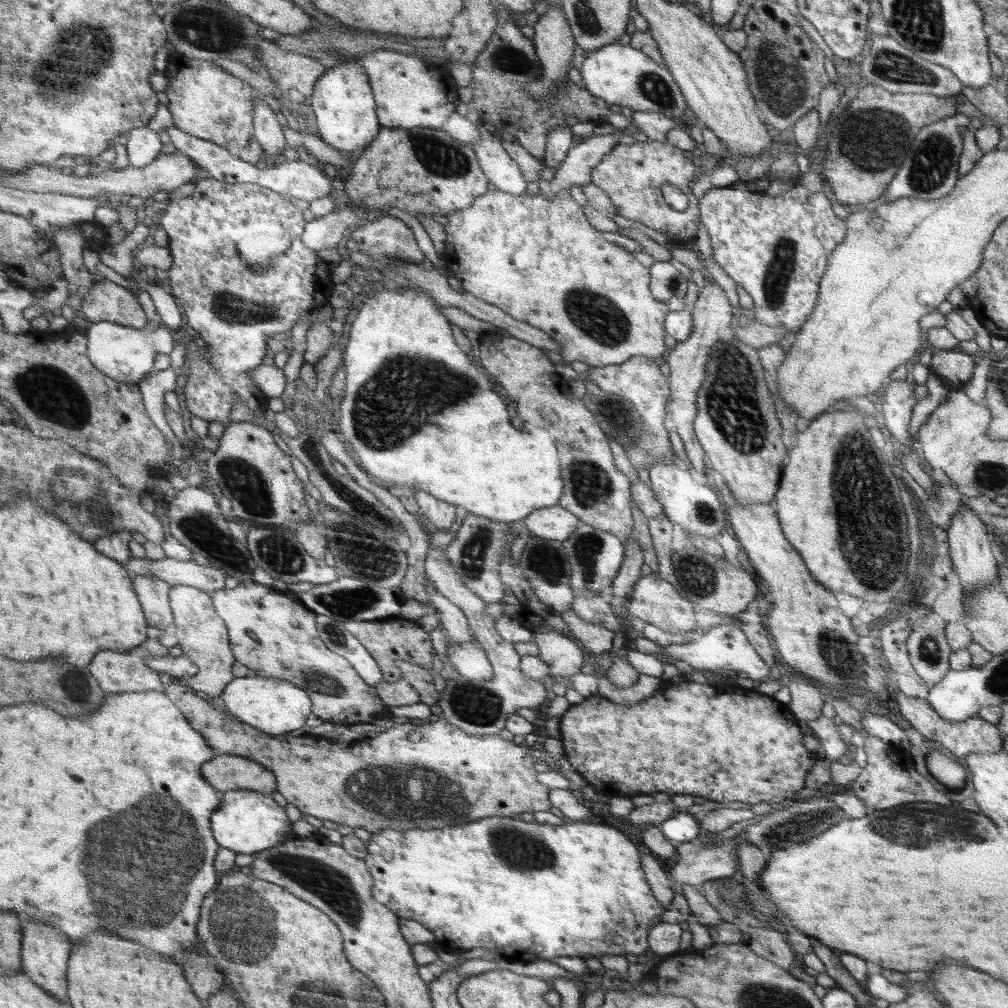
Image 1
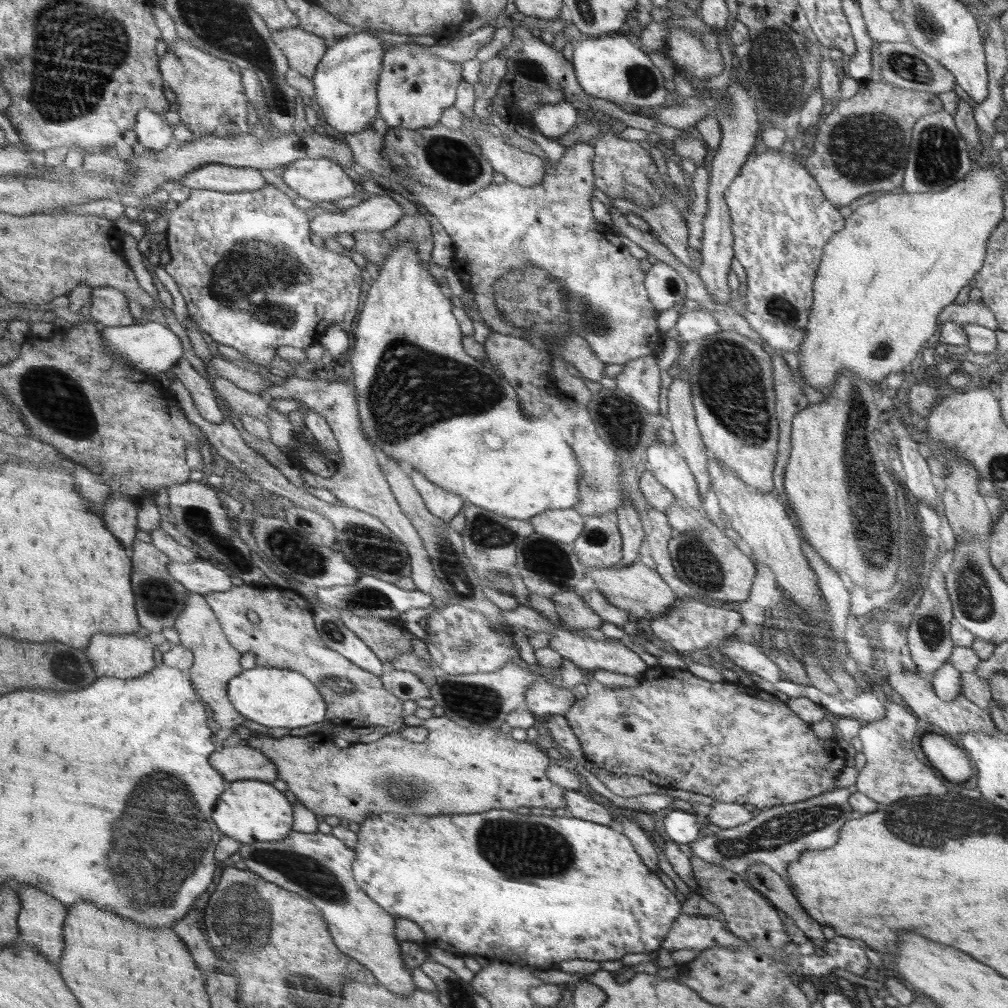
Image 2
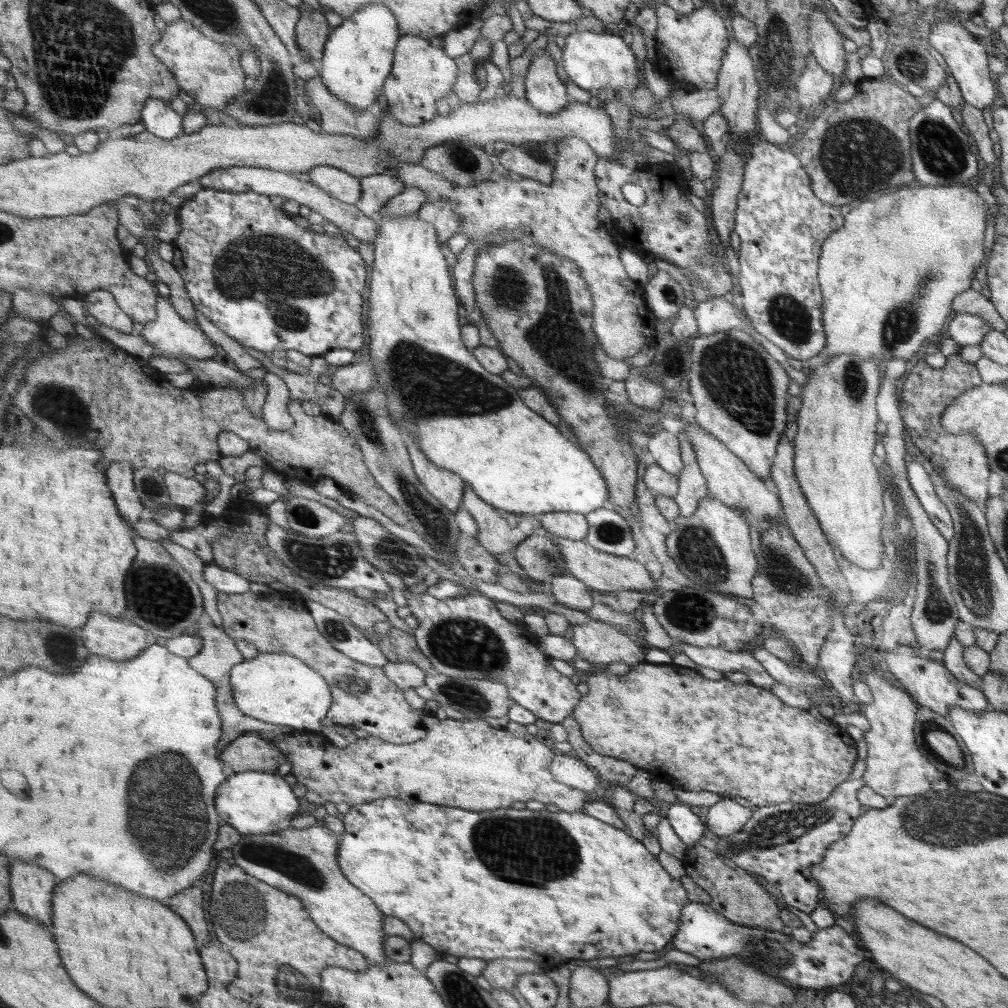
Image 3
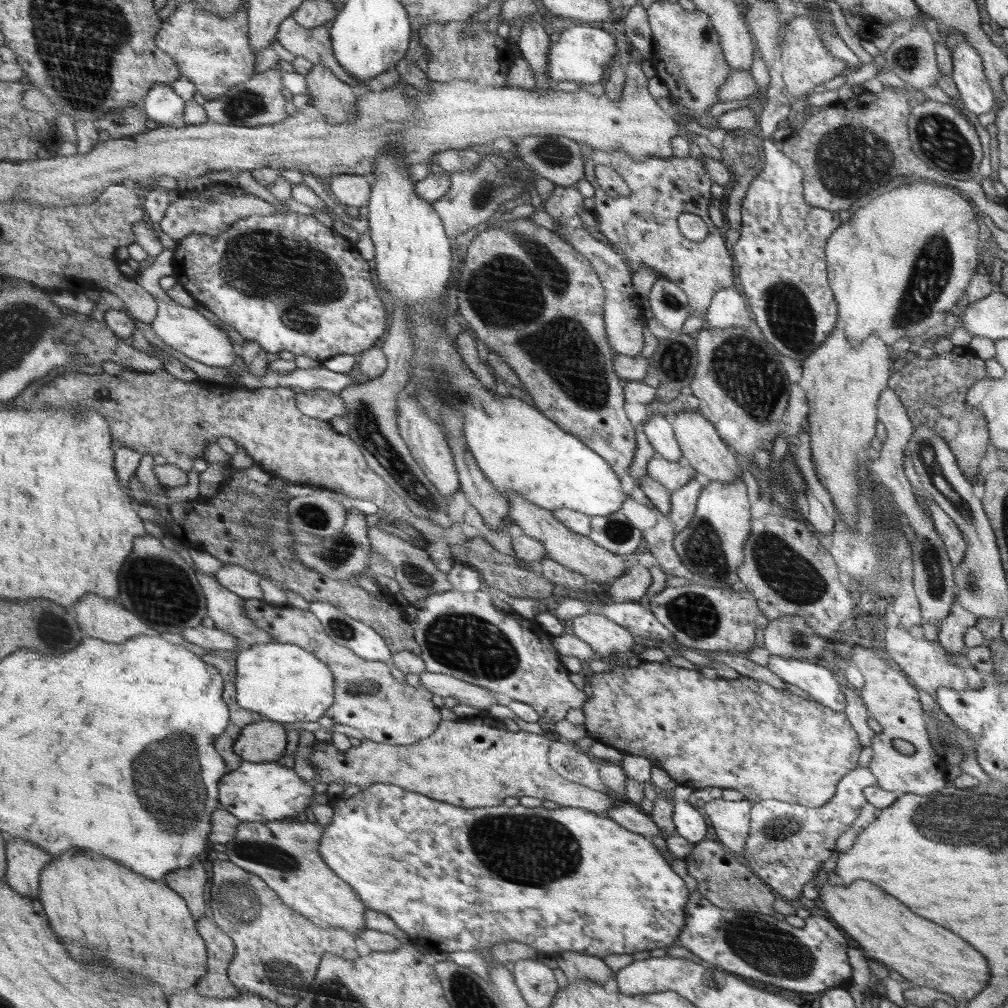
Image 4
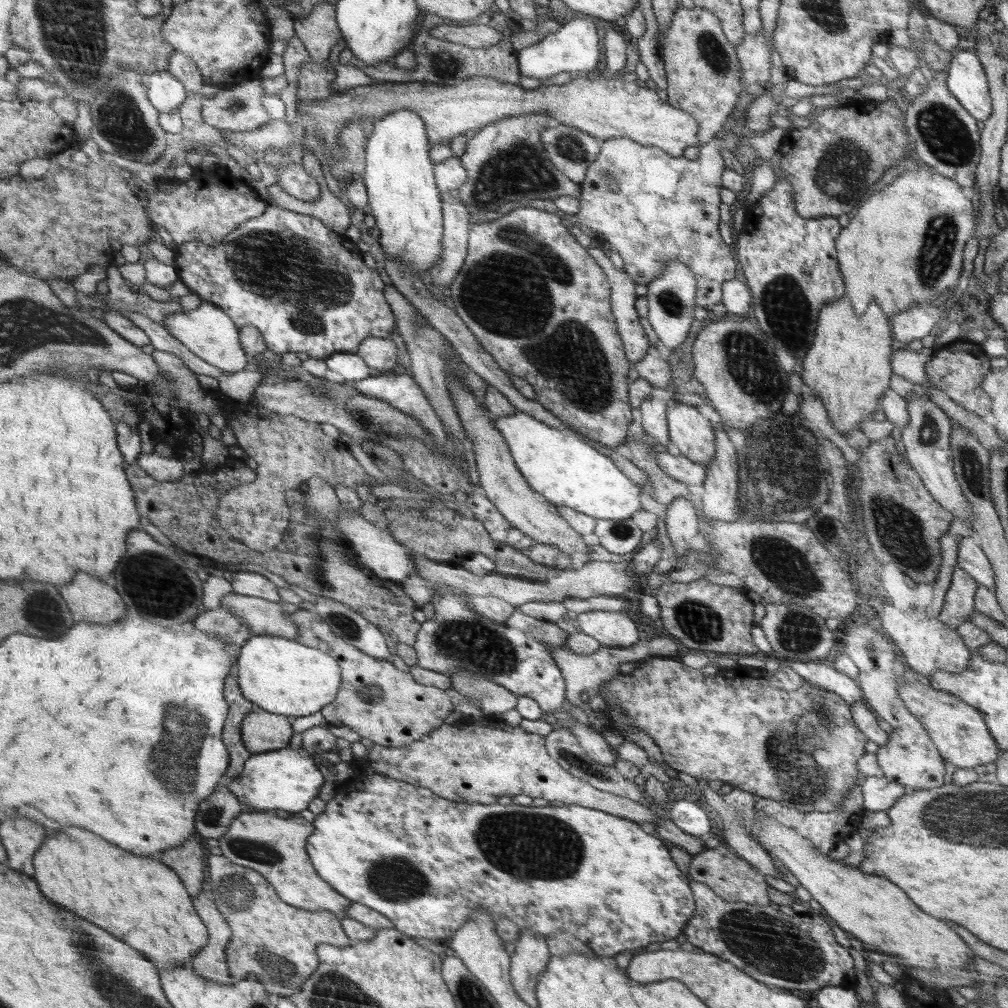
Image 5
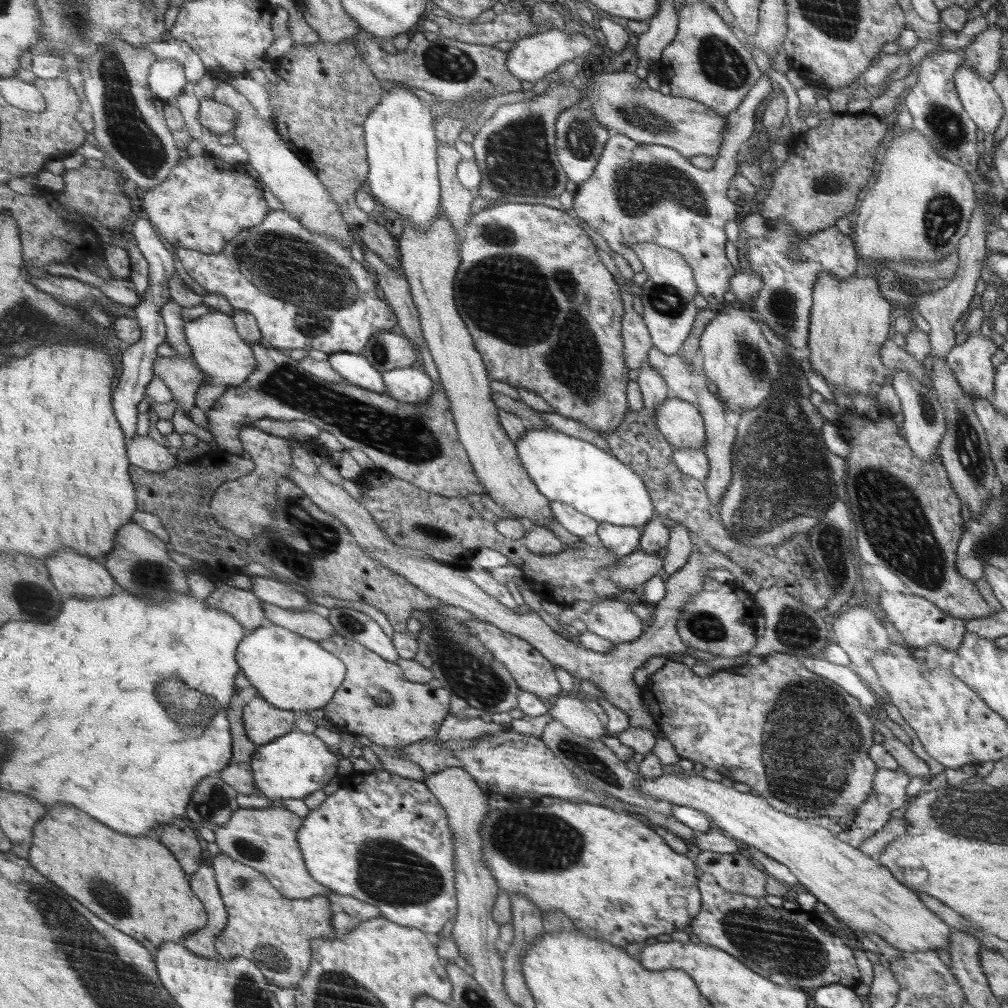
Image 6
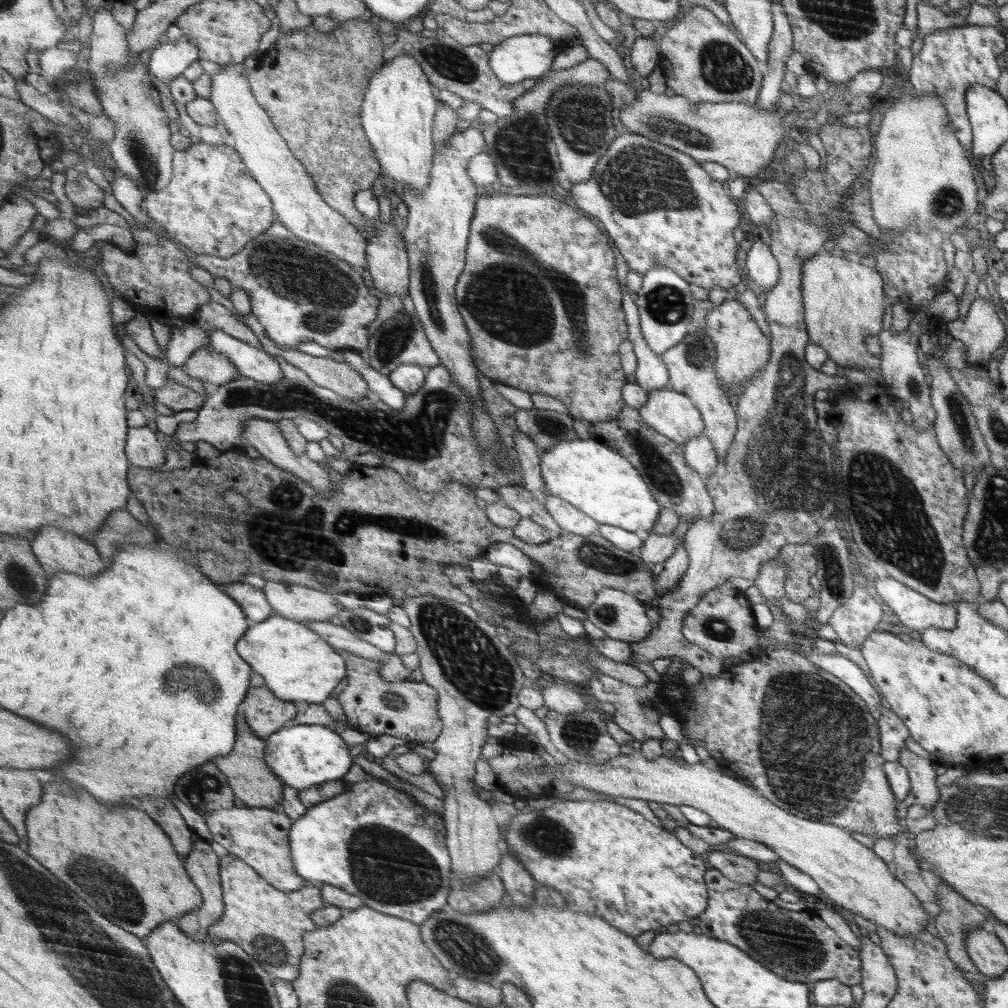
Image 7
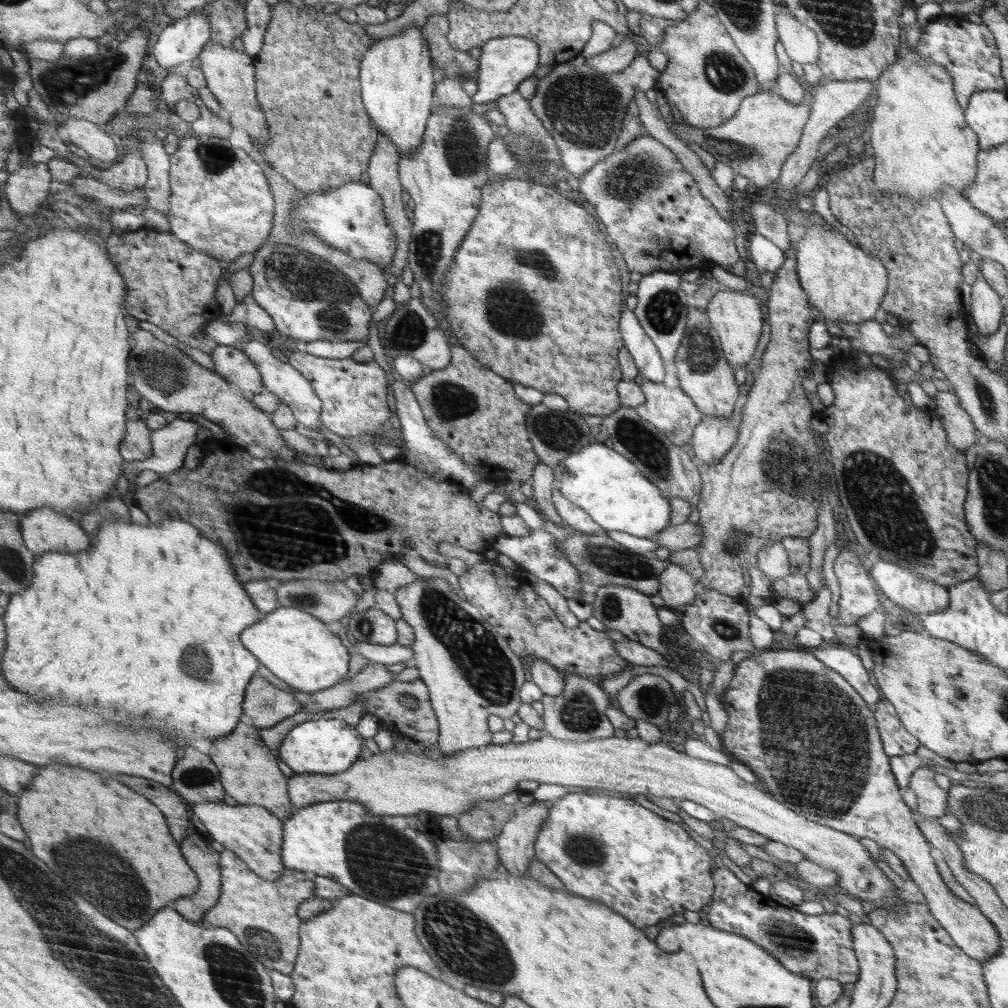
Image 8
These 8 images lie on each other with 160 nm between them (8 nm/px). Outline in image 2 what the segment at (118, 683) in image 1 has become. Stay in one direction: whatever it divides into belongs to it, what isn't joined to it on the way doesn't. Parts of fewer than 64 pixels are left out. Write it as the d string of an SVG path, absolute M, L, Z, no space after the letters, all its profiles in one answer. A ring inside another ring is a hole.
M99 633L87 649L95 672L102 677L118 677L122 679L140 678L150 675L156 669L156 646L145 634L104 635Z

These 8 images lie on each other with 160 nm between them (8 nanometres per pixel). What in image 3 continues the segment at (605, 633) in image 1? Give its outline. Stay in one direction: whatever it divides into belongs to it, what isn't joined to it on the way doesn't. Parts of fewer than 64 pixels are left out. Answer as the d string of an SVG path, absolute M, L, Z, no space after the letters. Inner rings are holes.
M561 572L558 576L552 577L547 585L551 587L558 604L581 612L585 612L593 605L594 600L590 596L589 586L570 572Z

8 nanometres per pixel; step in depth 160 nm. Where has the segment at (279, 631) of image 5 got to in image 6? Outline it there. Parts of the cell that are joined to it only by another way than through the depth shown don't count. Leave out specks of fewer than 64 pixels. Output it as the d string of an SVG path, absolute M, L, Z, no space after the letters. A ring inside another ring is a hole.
M267 602L261 607L265 623L287 627L305 638L322 641L336 634L330 621L313 611L283 609Z

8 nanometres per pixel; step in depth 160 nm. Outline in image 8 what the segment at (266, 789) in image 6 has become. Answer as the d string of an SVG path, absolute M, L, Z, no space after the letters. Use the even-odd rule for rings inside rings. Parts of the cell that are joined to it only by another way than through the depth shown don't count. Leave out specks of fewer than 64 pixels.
M321 718L295 726L284 736L276 749L280 760L294 773L337 774L351 769L354 760L362 752L362 738L356 728L348 728L350 723L340 718Z

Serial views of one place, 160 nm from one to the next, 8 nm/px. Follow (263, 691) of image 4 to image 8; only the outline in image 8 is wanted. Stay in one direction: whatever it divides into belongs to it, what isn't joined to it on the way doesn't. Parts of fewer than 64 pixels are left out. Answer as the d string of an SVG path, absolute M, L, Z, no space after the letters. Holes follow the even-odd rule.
M278 607L243 630L242 642L270 672L301 692L318 692L338 683L348 672L350 656L340 638L328 632L315 615L298 608Z

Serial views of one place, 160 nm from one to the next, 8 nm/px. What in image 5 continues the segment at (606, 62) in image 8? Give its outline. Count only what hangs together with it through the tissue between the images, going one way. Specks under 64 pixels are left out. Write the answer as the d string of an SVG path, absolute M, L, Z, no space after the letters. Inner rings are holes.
M545 112L509 116L480 129L472 140L467 142L466 153L459 158L462 161L462 167L468 173L468 182L455 191L458 194L458 199L462 201L462 205L466 207L471 216L492 212L492 210L500 208L502 204L516 202L516 200L554 200L560 196L572 196L580 200L582 187L562 175L552 160L547 158L542 132L550 129L550 117L551 115L545 114Z

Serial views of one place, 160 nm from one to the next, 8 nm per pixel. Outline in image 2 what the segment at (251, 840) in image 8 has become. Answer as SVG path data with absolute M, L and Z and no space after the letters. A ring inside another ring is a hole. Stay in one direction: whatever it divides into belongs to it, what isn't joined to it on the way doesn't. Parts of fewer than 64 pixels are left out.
M292 831L278 841L242 843L240 854L248 870L315 903L327 919L328 930L336 934L335 945L363 963L382 986L399 996L411 996L415 992L415 981L403 961L399 939L395 937L396 918L383 910L355 881L355 851L342 839L320 831Z

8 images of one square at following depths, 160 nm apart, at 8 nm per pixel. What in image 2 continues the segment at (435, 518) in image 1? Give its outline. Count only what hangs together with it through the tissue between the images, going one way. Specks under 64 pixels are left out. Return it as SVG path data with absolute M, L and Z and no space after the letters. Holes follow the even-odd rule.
M413 471L408 476L423 498L425 507L432 514L449 523L454 516L462 512L465 500L459 494L442 490L432 484L421 472Z

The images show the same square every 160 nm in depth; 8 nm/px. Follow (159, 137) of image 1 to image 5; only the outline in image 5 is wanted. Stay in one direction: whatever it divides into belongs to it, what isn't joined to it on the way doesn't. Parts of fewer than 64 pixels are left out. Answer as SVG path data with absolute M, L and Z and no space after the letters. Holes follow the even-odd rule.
M167 70L157 72L148 79L149 97L161 112L174 112L187 101L190 91L186 85Z

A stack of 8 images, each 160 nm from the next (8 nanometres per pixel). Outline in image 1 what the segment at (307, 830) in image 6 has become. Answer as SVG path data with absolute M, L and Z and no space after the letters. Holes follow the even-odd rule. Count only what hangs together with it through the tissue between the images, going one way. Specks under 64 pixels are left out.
M486 817L468 824L460 824L454 828L444 830L392 830L382 829L374 832L367 845L367 855L363 859L367 869L375 881L371 890L374 897L384 906L395 911L404 919L412 919L426 927L434 936L435 941L440 942L445 950L458 950L463 948L490 948L499 952L503 958L512 961L531 963L541 960L552 960L559 956L577 956L582 959L600 958L602 954L626 953L638 956L650 949L648 941L649 932L659 924L660 914L664 912L663 902L655 898L650 892L649 882L646 882L644 872L638 858L638 848L622 834L618 828L601 823L588 823L582 820L565 821L560 825L552 825L542 822L525 822L515 817Z

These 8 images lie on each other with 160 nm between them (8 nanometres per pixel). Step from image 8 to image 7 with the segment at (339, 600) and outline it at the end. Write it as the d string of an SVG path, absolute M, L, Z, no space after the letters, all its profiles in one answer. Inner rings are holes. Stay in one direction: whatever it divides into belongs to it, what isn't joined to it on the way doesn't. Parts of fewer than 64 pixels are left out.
M266 581L263 591L275 614L298 621L328 621L344 608L332 594L299 584Z

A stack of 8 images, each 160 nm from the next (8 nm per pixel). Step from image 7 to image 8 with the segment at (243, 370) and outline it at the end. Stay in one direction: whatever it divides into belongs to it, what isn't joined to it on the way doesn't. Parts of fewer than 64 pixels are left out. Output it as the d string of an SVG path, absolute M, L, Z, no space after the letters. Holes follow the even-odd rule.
M260 340L244 341L238 348L240 348L244 354L247 354L247 357L255 364L255 367L260 373L264 388L273 392L279 400L282 400L290 407L297 422L310 429L316 429L322 426L320 415L322 413L323 401L319 395L315 393L314 387L305 375L300 374L300 371L296 370L291 363L286 363L273 357L271 349L260 342Z

